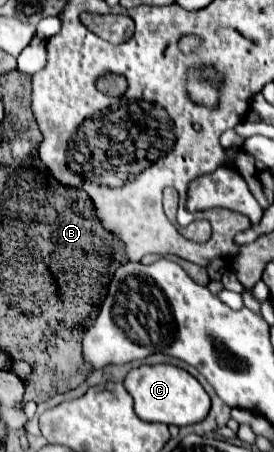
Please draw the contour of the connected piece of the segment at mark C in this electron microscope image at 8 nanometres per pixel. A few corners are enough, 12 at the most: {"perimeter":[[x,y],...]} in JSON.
{"perimeter":[[140,365],[124,379],[142,421],[194,425],[210,397],[186,369]]}

